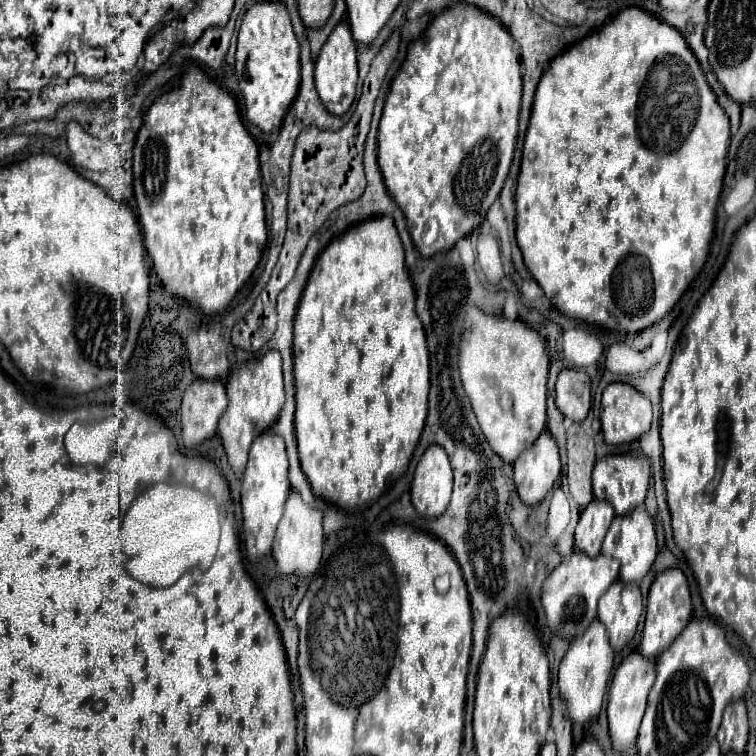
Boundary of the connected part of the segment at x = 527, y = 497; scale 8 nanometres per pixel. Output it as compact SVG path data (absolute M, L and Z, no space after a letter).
M543 430L541 436L513 462L513 482L517 486L517 494L525 504L533 506L545 498L559 476L559 446L549 430Z

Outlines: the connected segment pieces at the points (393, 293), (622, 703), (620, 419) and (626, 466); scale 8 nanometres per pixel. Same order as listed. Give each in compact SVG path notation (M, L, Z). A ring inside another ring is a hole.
M379 216L371 220L363 220L341 236L333 238L317 256L315 266L309 274L307 286L301 294L297 314L295 314L295 334L293 334L293 364L295 364L295 392L297 392L297 410L295 410L295 432L299 444L299 460L301 468L315 492L323 500L343 508L343 510L357 510L371 502L375 502L385 488L389 488L409 464L409 458L415 450L415 444L421 436L425 418L427 418L427 394L429 394L429 352L425 342L423 324L415 312L415 288L411 284L409 272L405 268L403 244L399 240L395 222L391 216Z
M633 652L629 654L621 666L615 670L611 688L609 688L609 702L607 702L607 718L609 718L609 732L611 732L611 740L613 740L613 748L615 750L625 750L629 746L635 744L637 732L639 732L639 724L645 712L645 704L647 704L647 694L655 682L655 662L645 658L641 652Z
M613 382L603 390L601 424L607 444L633 442L651 426L651 400L631 384Z
M633 454L605 456L595 464L593 494L595 494L595 498L611 500L615 514L621 516L621 514L627 514L631 508L643 504L647 488L649 488L649 478L651 478L651 464L645 458L633 456Z

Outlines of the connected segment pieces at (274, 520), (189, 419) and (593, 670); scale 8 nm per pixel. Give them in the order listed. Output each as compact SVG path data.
M265 430L253 440L253 446L249 450L249 462L243 474L241 484L241 506L243 506L243 528L245 528L245 550L247 558L251 562L257 562L261 556L271 552L273 536L277 530L277 524L283 514L283 504L287 498L287 492L291 490L289 478L287 478L287 452L285 442L277 434Z
M197 378L183 394L181 426L187 448L211 438L217 432L217 422L227 408L225 386L219 380Z
M597 618L589 624L589 628L581 636L575 636L571 640L571 646L565 652L559 666L559 692L569 702L567 714L571 722L585 724L599 714L605 698L605 688L613 670L613 656L615 654L613 654L613 648L609 646L607 628L599 624Z

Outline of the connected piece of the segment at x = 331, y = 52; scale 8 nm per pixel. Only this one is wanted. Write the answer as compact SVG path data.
M343 18L335 30L329 34L325 46L321 48L317 60L315 60L315 86L319 92L321 102L325 104L325 108L335 114L341 116L349 110L349 106L355 100L355 86L357 86L357 44L351 36L349 24Z

